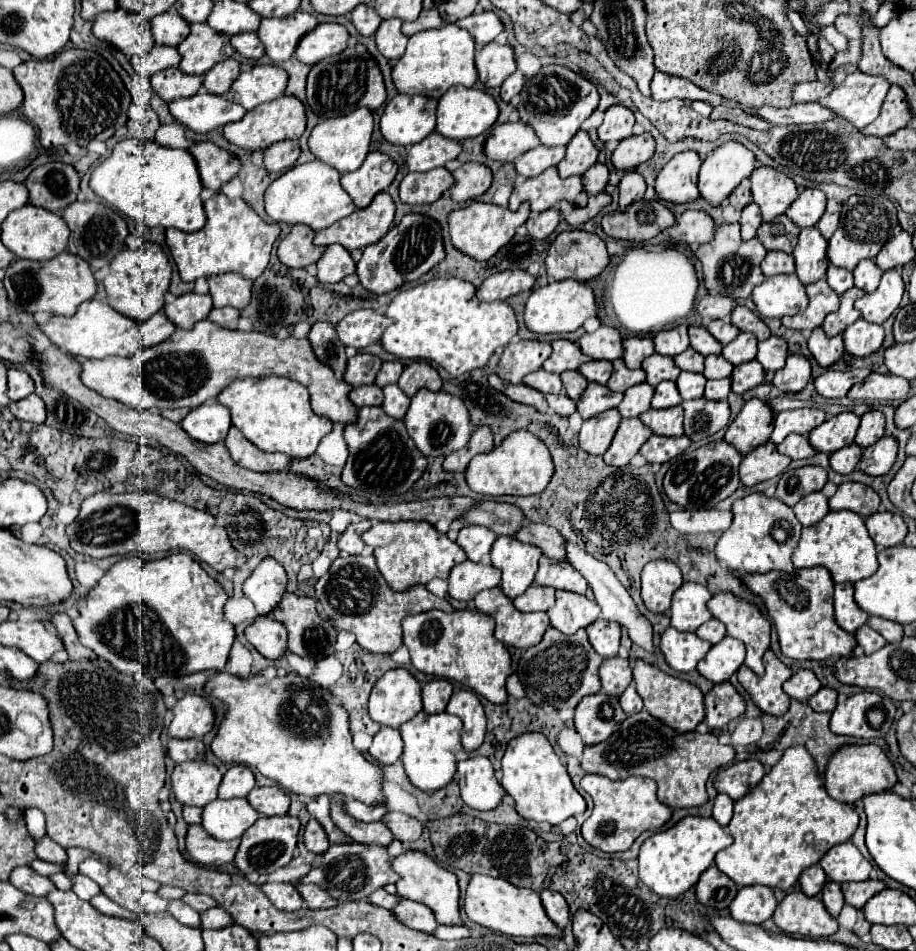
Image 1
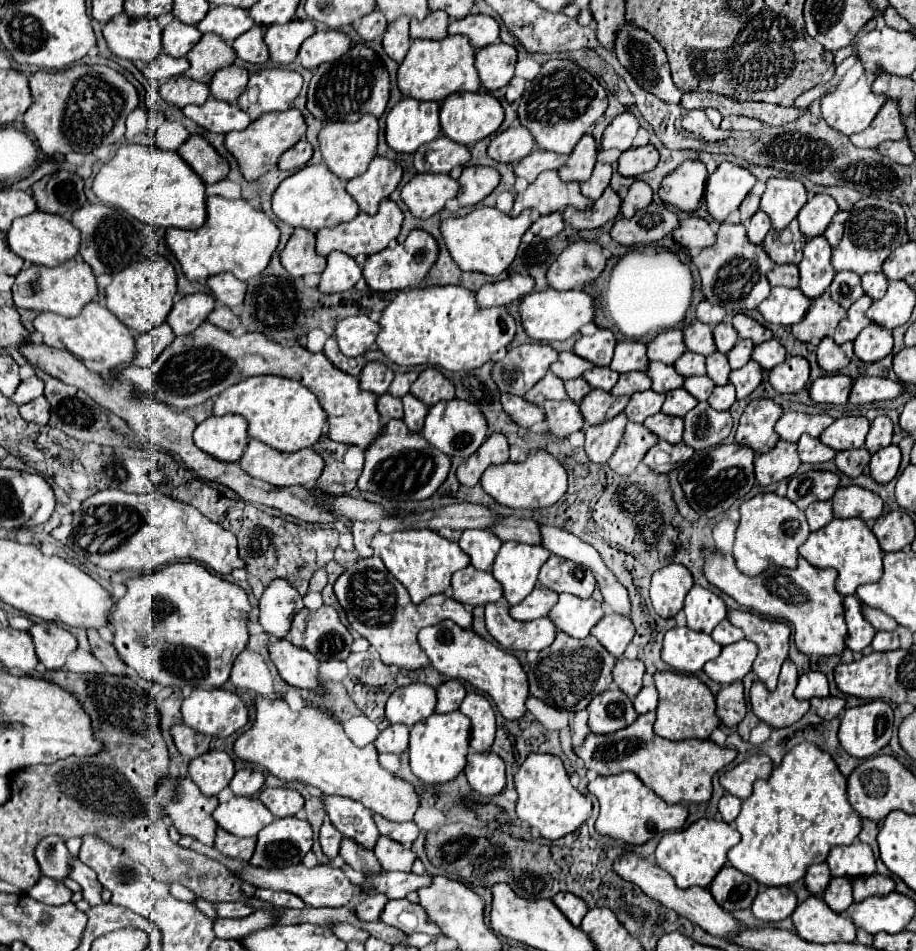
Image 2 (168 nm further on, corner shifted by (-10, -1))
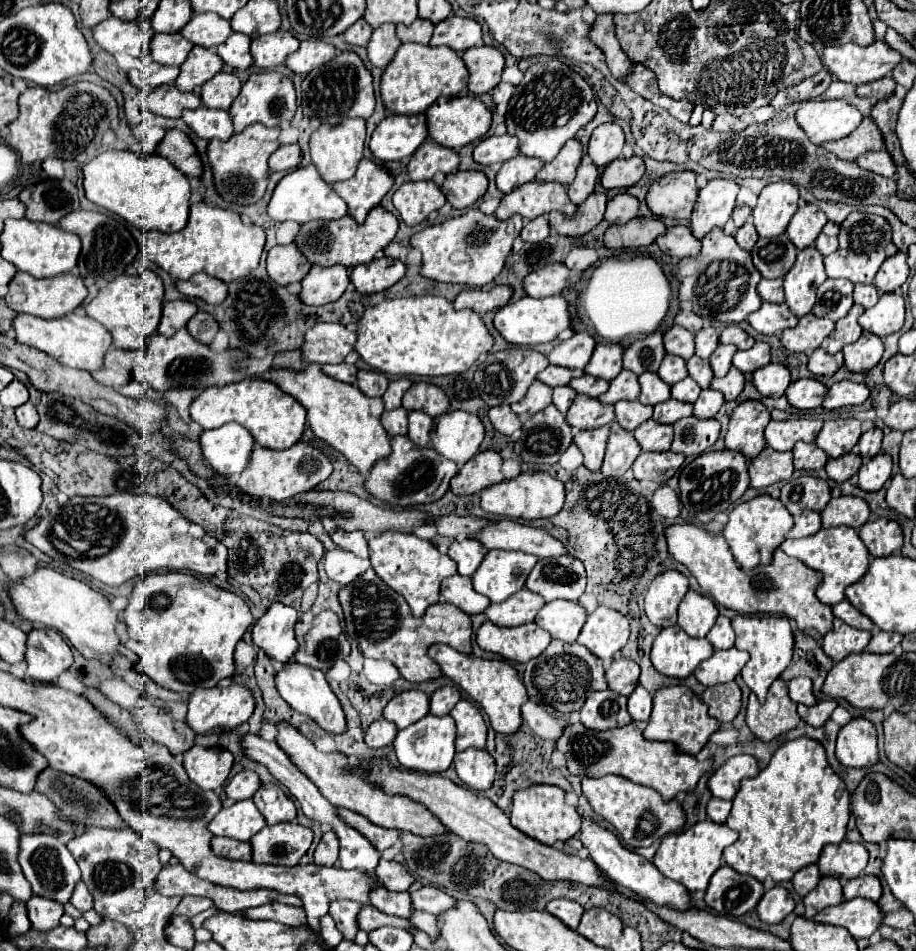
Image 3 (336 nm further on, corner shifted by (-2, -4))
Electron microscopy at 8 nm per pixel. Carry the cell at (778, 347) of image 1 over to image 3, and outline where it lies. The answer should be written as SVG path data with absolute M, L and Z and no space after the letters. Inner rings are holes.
M755 342L753 348L745 350L745 352L737 352L733 358L733 366L743 370L743 374L751 374L763 366L767 366L771 362L771 348L765 342Z

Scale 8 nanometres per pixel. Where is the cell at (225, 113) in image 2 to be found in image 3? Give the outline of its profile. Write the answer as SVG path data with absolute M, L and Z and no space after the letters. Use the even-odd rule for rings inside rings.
M199 106L195 110L183 110L181 120L199 136L207 140L229 140L233 136L233 122L227 110L213 110Z

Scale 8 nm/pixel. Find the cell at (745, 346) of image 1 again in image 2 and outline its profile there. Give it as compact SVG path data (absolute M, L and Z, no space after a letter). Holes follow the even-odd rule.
M749 339L737 341L735 347L727 353L727 359L729 359L731 369L741 369L751 359L751 351L753 351L753 343Z

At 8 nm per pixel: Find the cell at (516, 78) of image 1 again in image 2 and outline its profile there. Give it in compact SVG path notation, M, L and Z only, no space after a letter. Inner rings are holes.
M513 77L511 81L509 81L509 85L507 85L507 101L515 101L515 99L519 99L521 95L523 95L523 89L525 89L525 79L521 79L521 77Z

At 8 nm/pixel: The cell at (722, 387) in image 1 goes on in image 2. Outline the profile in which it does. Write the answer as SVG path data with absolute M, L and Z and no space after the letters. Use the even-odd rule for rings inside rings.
M727 383L723 387L715 387L713 393L709 395L707 403L717 411L727 411L735 403L735 387L731 383Z

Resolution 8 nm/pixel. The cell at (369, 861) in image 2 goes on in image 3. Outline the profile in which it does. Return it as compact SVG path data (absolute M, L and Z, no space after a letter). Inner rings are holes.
M375 882L373 890L369 892L371 898L371 906L379 908L385 914L391 916L403 916L409 918L411 916L411 902L409 902L409 892L391 892L383 886L383 882Z

